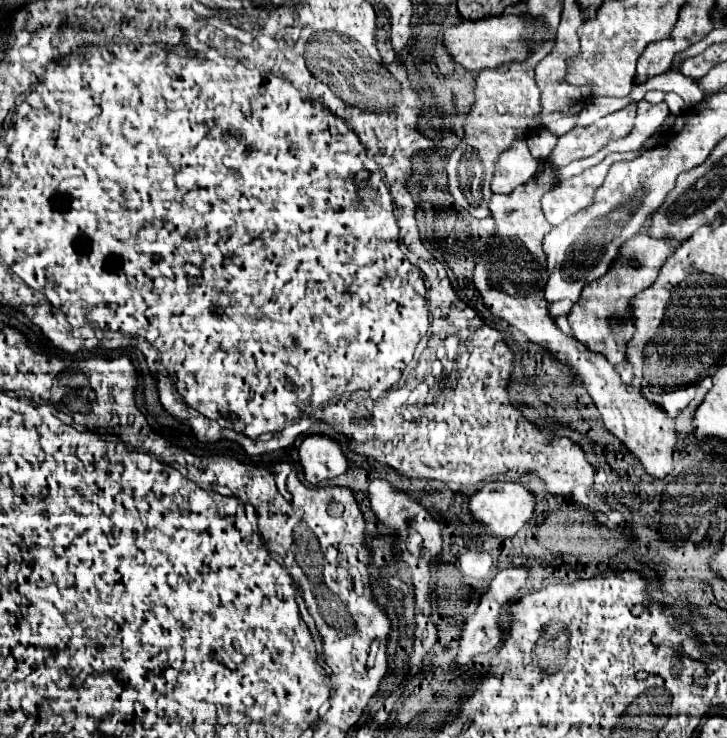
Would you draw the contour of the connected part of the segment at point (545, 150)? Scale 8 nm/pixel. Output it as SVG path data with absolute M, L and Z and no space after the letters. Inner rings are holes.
M538 130L538 132L534 132L534 134L528 138L528 148L530 148L530 152L536 156L536 160L548 158L554 146L556 146L554 134L550 134L548 130Z

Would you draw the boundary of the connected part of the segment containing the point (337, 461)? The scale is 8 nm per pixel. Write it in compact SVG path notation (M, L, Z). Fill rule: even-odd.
M322 434L306 436L298 448L298 456L306 480L314 486L322 480L340 476L348 468L348 460L338 440Z

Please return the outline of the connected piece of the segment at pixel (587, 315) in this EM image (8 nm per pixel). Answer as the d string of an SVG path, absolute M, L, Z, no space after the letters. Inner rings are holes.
M644 232L624 242L624 246L616 254L620 262L612 262L604 278L598 278L588 288L584 288L580 300L572 306L568 314L568 322L572 326L574 338L580 340L588 350L604 354L608 362L618 366L626 358L628 342L636 332L636 322L632 318L632 300L638 292L642 292L656 280L660 266L666 262L666 258L674 254L676 246L678 244L672 242L672 238L648 238L648 234ZM628 258L636 258L640 266L632 270L632 266L628 266Z

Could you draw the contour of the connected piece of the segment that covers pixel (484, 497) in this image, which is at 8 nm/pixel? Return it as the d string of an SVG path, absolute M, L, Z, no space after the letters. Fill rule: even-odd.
M494 480L494 482L484 484L482 490L478 490L470 498L470 512L472 512L474 520L478 520L486 526L486 532L490 532L498 538L512 538L532 518L536 502L538 502L538 498L524 484Z

